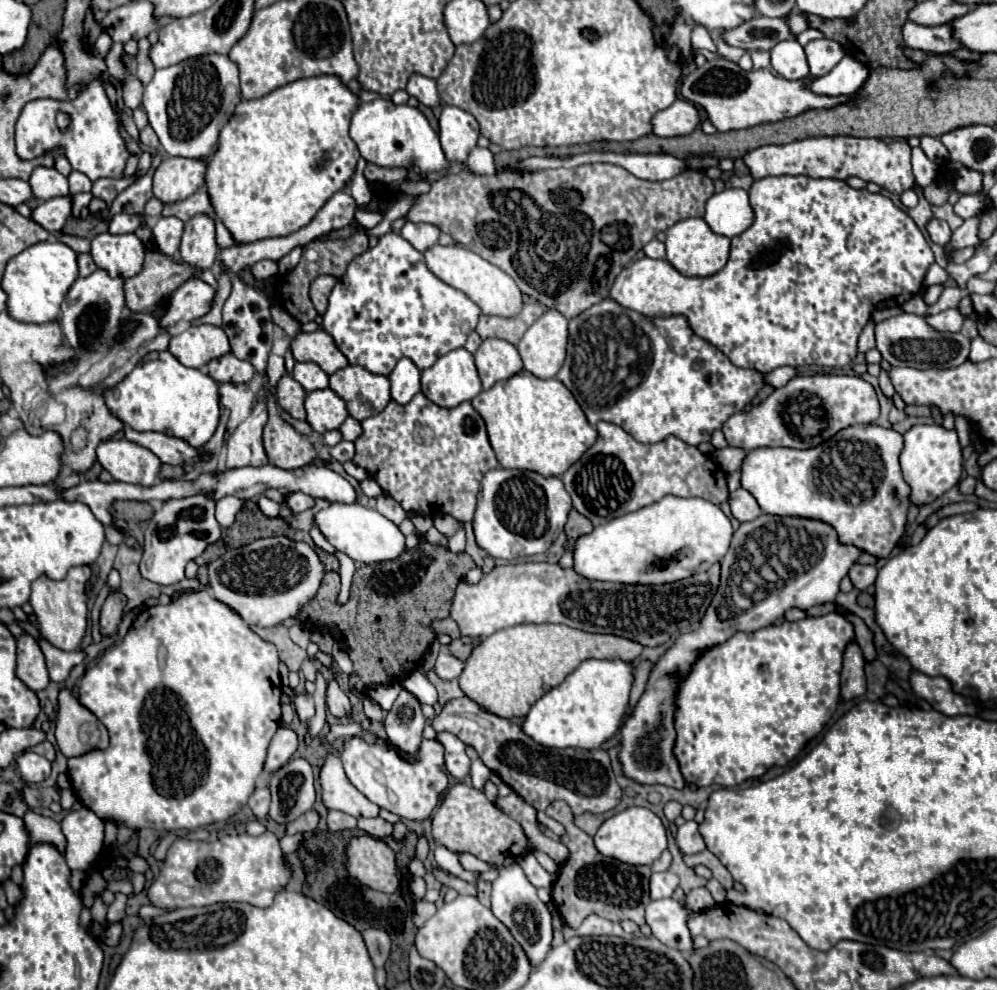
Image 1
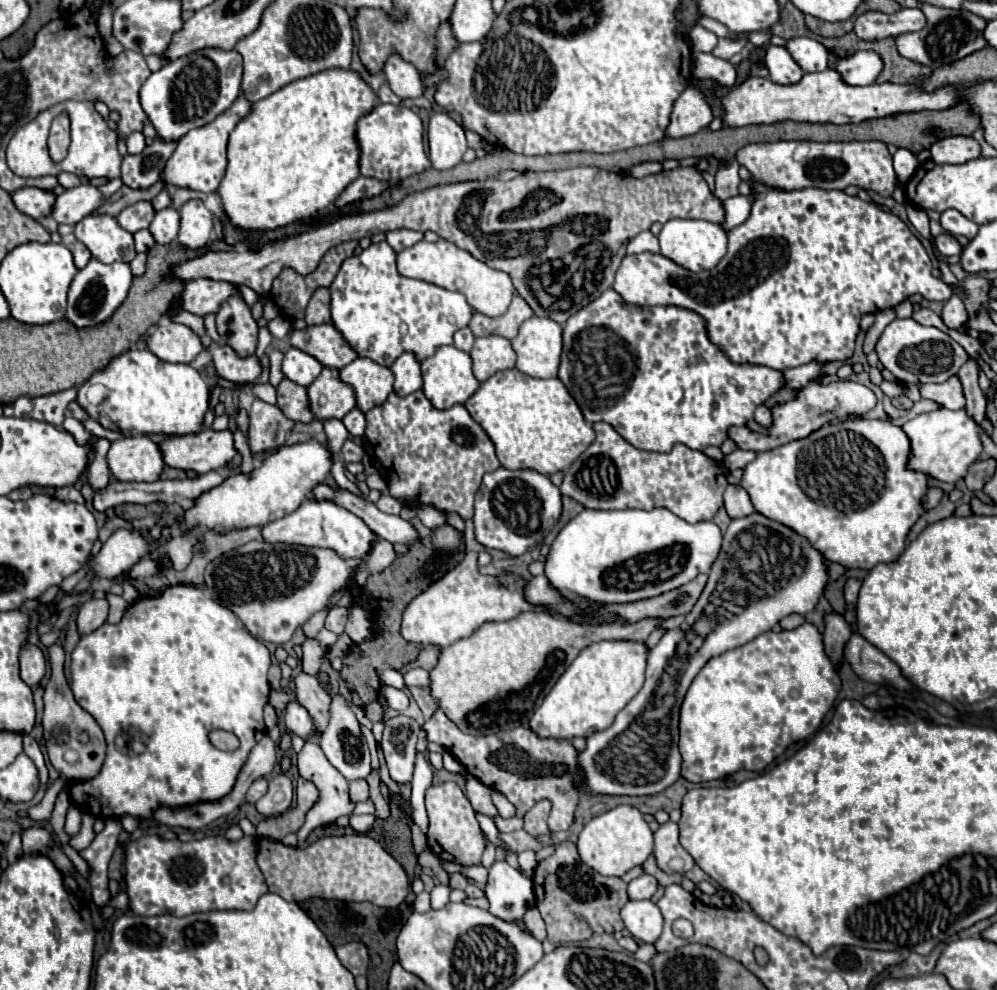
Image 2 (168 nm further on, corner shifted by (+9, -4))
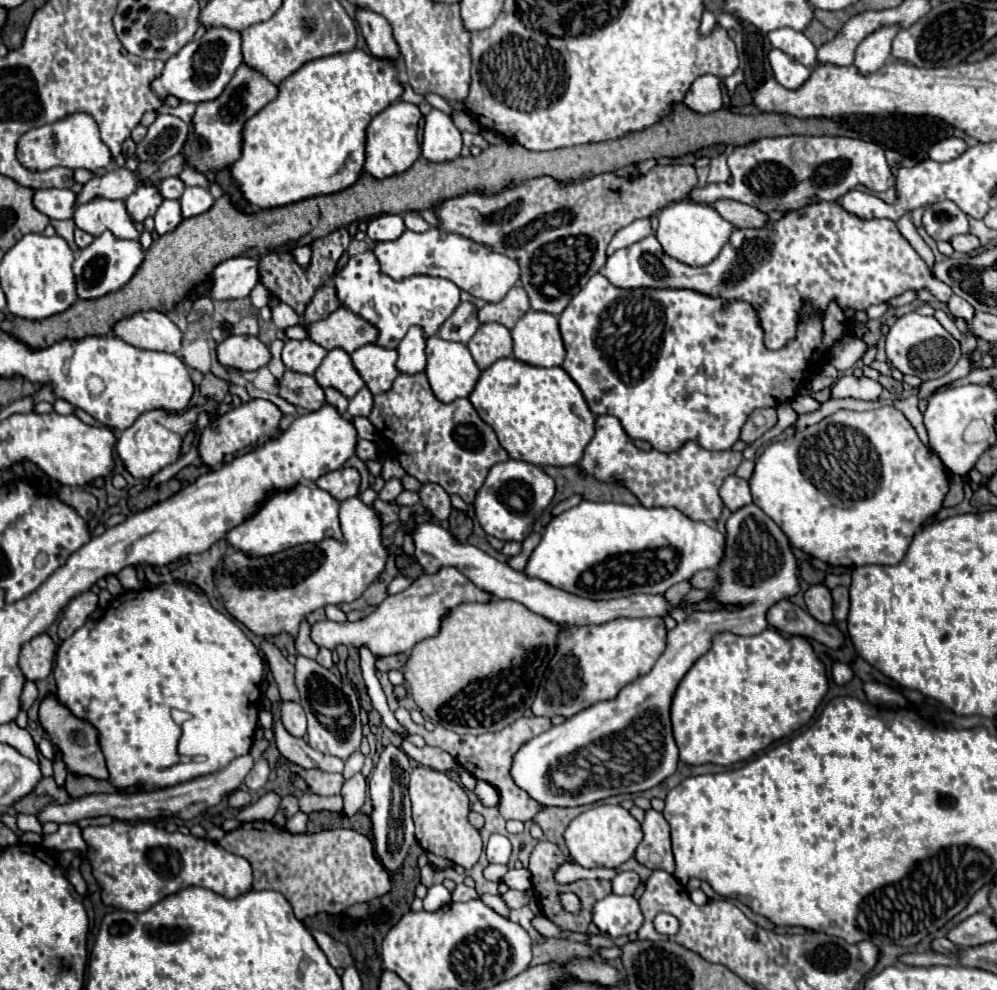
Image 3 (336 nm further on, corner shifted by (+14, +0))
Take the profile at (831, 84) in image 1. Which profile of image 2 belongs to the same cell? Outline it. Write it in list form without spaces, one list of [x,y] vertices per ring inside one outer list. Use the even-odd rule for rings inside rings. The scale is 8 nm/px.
[[[863,50],[855,52],[849,58],[839,58],[833,68],[835,72],[839,72],[839,76],[843,76],[843,82],[851,86],[867,86],[873,84],[879,76],[879,72],[883,70],[883,62],[877,52]]]

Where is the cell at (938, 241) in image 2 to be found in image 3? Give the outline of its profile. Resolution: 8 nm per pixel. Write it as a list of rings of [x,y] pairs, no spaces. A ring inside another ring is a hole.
[[[974,234],[954,236],[954,238],[950,240],[950,244],[952,244],[952,248],[954,248],[956,252],[964,252],[964,254],[970,254],[970,252],[974,252],[976,248],[980,248],[980,240],[978,240],[978,236],[974,236]]]

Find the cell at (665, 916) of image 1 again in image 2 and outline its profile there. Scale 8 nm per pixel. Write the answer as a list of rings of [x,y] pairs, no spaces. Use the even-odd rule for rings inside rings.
[[[629,900],[621,910],[621,918],[625,928],[643,942],[655,944],[663,932],[663,914],[651,900]]]

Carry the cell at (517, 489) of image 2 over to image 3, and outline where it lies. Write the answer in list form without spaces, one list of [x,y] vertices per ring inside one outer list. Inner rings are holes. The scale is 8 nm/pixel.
[[[508,460],[496,464],[490,470],[484,486],[476,494],[474,512],[488,536],[522,542],[532,532],[532,524],[536,516],[540,516],[550,506],[552,496],[554,496],[554,480],[548,474],[544,474],[534,464]]]

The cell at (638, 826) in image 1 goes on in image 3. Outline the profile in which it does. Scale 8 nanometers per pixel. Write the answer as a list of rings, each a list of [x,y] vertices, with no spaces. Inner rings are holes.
[[[596,803],[592,808],[578,814],[564,832],[564,842],[572,860],[584,868],[616,868],[634,856],[636,846],[642,840],[640,822],[630,816],[621,805]]]

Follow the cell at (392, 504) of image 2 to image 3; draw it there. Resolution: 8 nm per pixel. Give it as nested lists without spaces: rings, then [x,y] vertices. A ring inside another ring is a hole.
[[[390,478],[390,480],[386,482],[386,486],[380,490],[380,500],[390,502],[390,500],[394,500],[402,490],[404,490],[402,480],[400,480],[400,478]]]

